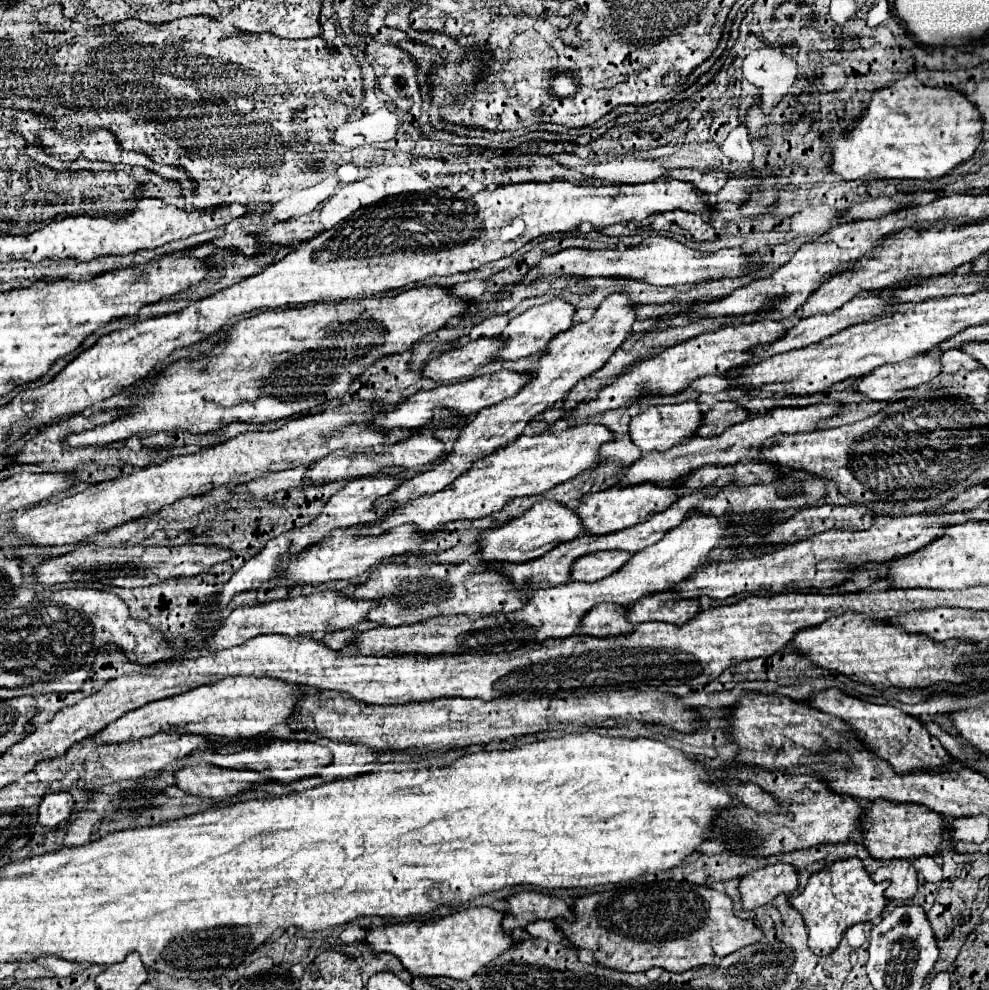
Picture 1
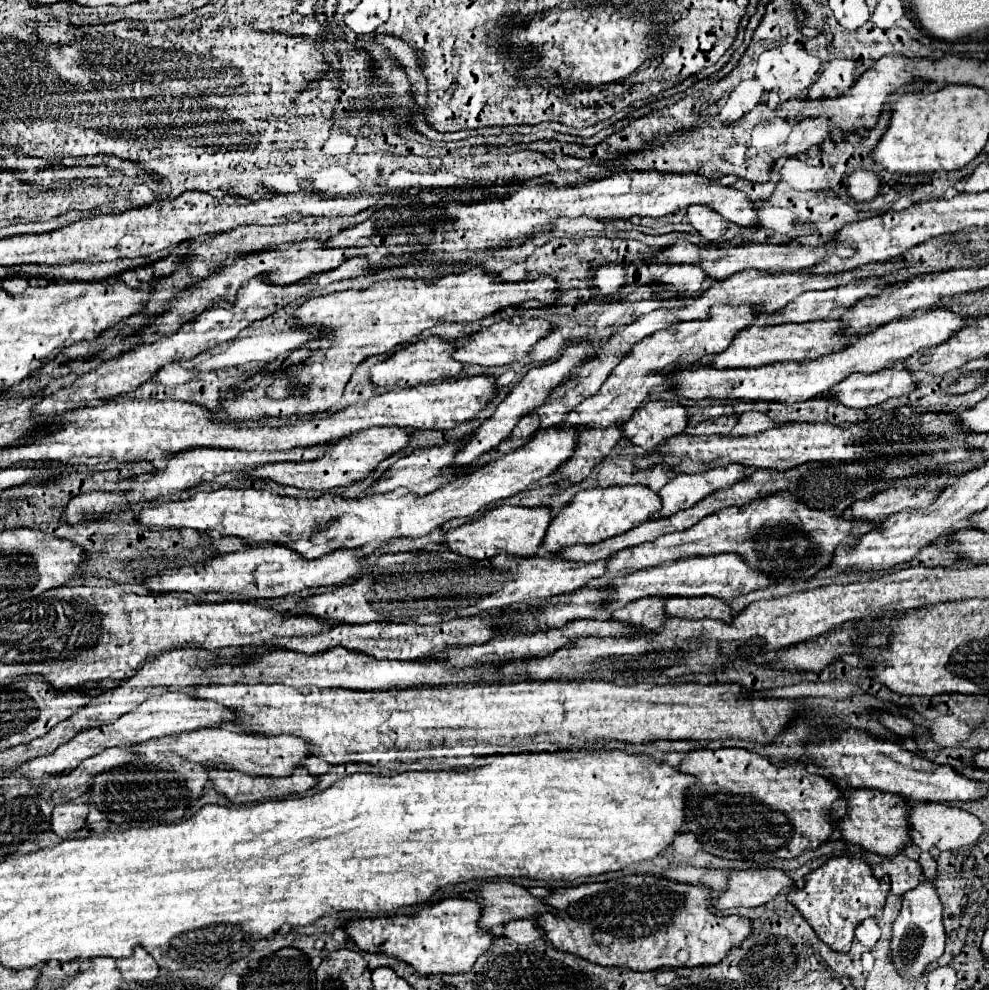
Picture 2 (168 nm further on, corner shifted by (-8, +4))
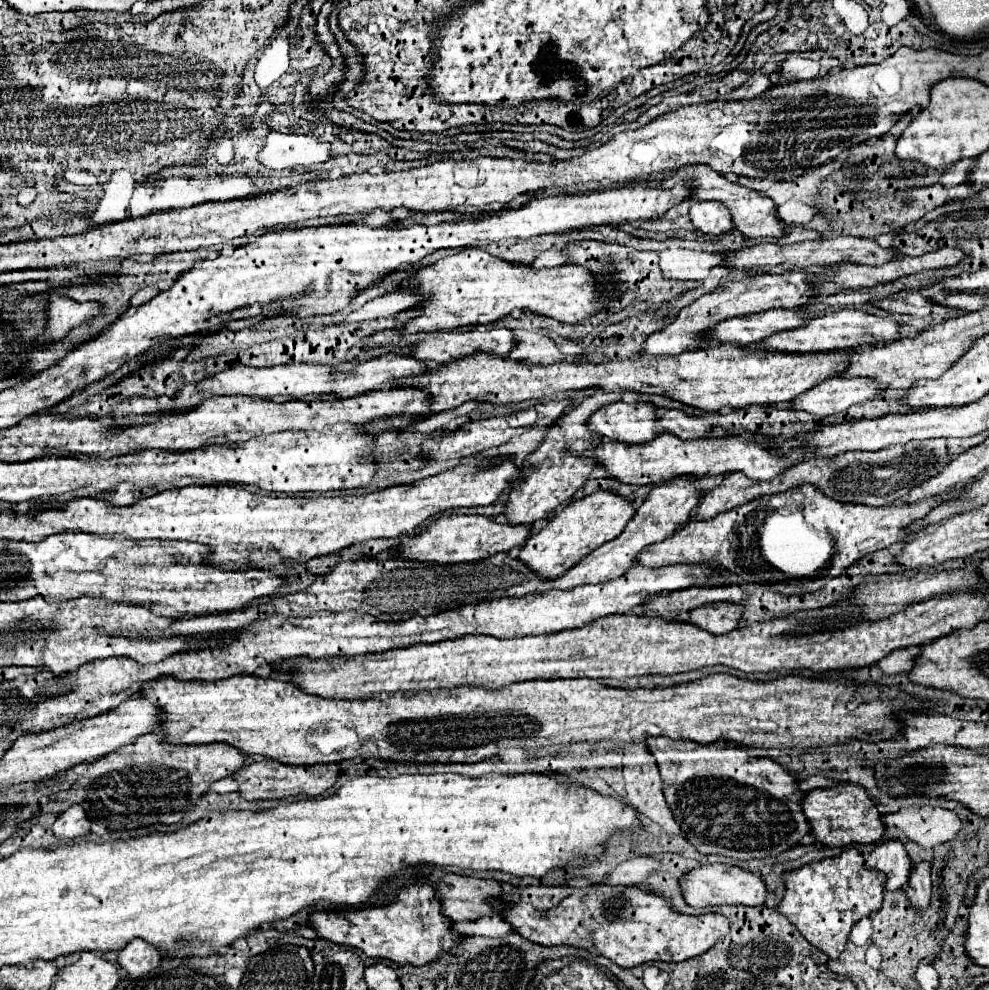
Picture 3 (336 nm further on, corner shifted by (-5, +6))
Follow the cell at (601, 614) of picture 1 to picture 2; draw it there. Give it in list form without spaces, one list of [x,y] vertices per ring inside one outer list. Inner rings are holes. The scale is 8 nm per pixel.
[[[646,596],[632,600],[630,604],[612,612],[612,620],[618,620],[620,624],[634,624],[634,628],[646,628],[648,632],[660,630],[666,620],[662,596]]]

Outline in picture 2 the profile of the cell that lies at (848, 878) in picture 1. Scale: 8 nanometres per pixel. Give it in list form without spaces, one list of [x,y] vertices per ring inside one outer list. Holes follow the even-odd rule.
[[[836,856],[818,870],[810,872],[806,876],[806,886],[802,890],[792,890],[788,894],[788,902],[800,910],[824,944],[836,952],[848,952],[856,926],[862,920],[876,916],[878,910],[884,908],[888,890],[890,880],[886,880],[886,876],[880,880],[874,878],[872,868],[866,862],[850,856]]]

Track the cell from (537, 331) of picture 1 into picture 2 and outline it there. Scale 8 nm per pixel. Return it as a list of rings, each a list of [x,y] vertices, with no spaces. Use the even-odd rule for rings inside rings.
[[[528,318],[524,322],[520,322],[516,326],[516,322],[496,322],[490,328],[484,328],[476,334],[472,334],[472,338],[468,342],[458,344],[456,352],[454,352],[454,360],[464,362],[464,364],[484,364],[484,366],[502,366],[502,364],[512,364],[512,362],[520,362],[526,358],[526,354],[530,354],[530,350],[536,346],[538,340],[546,338],[552,332],[552,324],[544,318]]]

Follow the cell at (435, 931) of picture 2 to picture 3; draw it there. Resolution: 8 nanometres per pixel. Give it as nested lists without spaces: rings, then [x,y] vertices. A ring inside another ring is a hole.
[[[429,884],[403,886],[395,898],[385,906],[369,906],[357,912],[339,914],[337,910],[313,912],[309,916],[311,928],[319,938],[359,948],[369,958],[385,958],[395,964],[423,966],[459,944],[459,934],[449,928],[451,920],[441,914],[441,904]]]

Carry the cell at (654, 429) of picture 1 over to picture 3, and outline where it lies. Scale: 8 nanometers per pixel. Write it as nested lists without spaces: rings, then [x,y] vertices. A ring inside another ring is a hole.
[[[613,402],[599,408],[589,418],[589,428],[601,438],[617,442],[649,442],[655,438],[657,408],[653,404]]]

